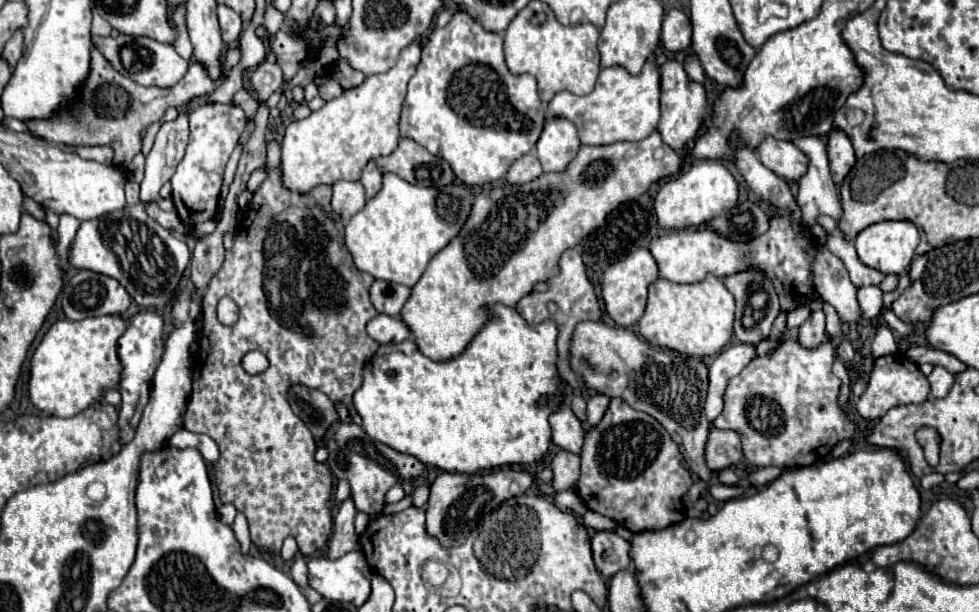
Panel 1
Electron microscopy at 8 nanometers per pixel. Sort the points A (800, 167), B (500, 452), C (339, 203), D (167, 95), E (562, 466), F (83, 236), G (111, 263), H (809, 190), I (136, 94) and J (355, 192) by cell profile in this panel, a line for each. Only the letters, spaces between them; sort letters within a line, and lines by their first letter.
A
B
C J
D I
E
F G
H

